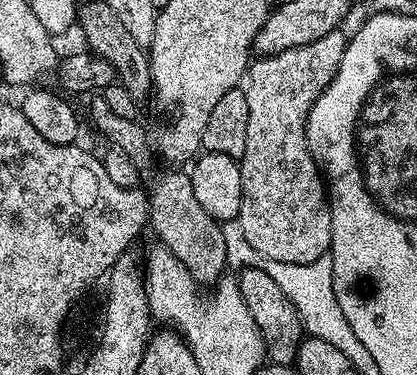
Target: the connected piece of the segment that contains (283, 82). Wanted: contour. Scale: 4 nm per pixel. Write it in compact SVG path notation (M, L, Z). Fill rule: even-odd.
M337 29L308 45L298 45L277 55L253 58L246 67L248 87L245 86L243 92L250 117L246 121L246 149L238 161L242 173L239 220L246 241L250 241L262 257L270 257L270 261L306 265L329 254L332 246L332 209L322 172L308 148L306 125L314 101L330 85L334 73L338 73L338 65L342 65L342 53L346 53L349 41L349 36L342 32Z

